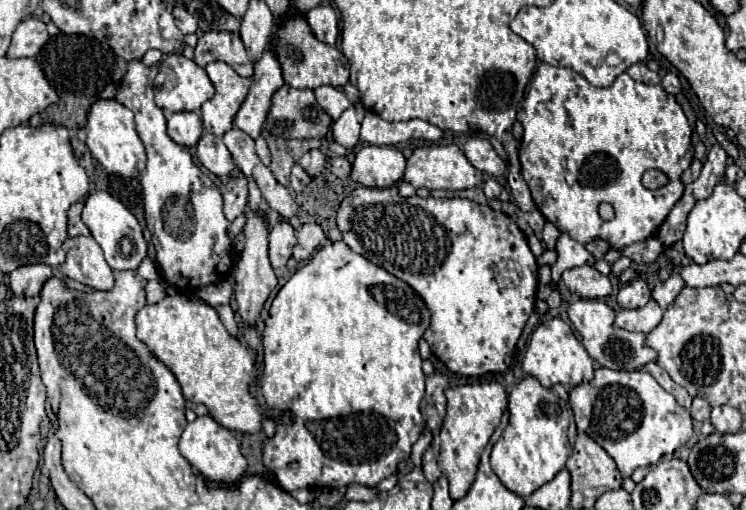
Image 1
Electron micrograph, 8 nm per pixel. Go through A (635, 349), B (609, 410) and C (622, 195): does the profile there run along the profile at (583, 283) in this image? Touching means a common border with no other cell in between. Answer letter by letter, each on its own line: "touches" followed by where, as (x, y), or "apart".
A: touches (592, 298)
B: apart
C: apart

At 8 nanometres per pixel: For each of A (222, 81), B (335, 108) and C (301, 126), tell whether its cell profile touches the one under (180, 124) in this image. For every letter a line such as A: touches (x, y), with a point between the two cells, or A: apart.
A: touches (201, 122)
B: apart
C: apart

